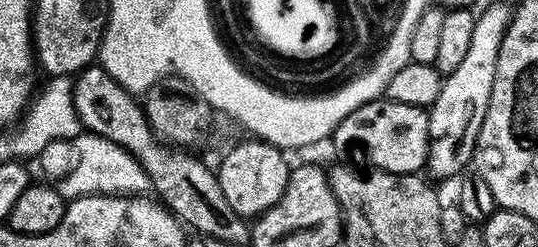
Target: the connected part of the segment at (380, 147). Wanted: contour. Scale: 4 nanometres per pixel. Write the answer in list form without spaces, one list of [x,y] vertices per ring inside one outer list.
[[[373,100],[354,106],[348,115],[335,123],[334,138],[340,146],[361,142],[371,164],[387,174],[414,174],[425,169],[428,160],[428,110],[414,104]]]

